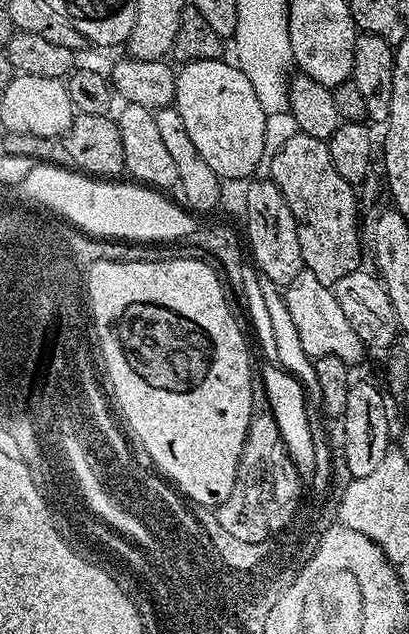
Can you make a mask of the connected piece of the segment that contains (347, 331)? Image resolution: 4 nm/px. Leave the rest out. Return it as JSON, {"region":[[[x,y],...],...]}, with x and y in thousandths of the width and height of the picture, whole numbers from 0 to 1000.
{"region":[[[746,426],[726,432],[726,438],[716,438],[716,445],[702,450],[697,468],[746,558],[763,565],[773,562],[834,565],[834,571],[844,571],[851,577],[870,577],[868,574],[885,571],[892,544],[883,539],[883,533],[873,533],[873,527],[863,527],[863,514],[853,514],[817,459],[802,450],[775,445],[775,438],[765,438],[765,432]]]}

